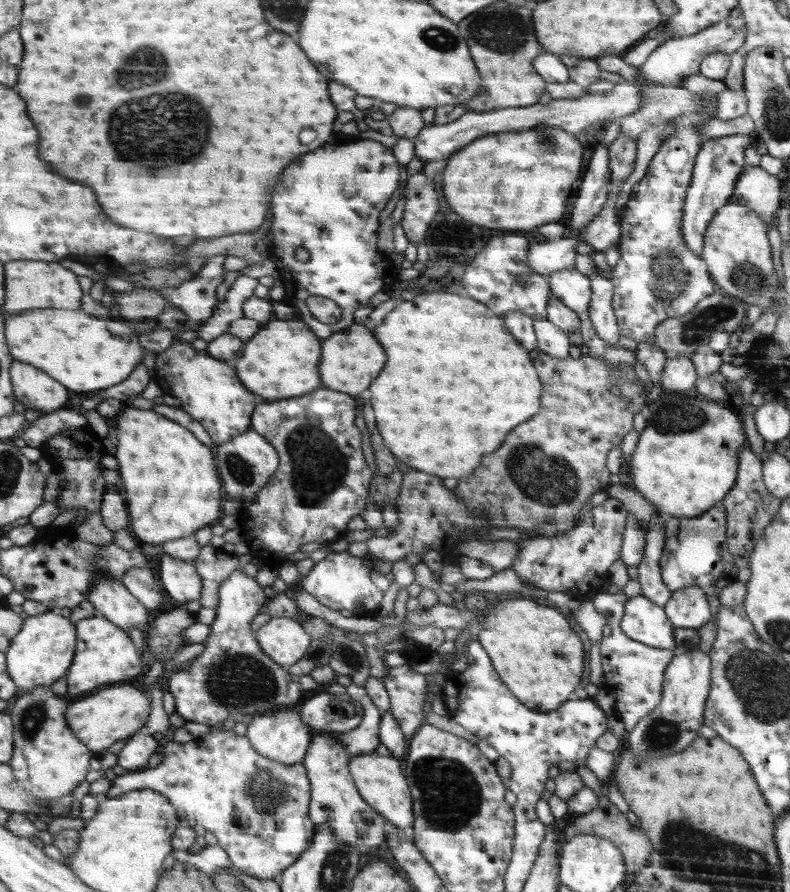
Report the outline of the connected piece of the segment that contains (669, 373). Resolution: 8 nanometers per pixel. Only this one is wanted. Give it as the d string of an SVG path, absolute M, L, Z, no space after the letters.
M676 356L666 359L661 378L664 391L693 393L696 379L696 367L691 357Z

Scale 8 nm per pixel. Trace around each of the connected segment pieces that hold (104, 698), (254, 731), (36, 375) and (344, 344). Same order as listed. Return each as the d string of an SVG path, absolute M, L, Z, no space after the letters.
M132 684L111 687L96 696L74 700L76 704L67 712L73 732L81 738L95 755L108 752L119 740L141 733L153 716L153 700L141 688Z
M286 708L286 710L274 710L258 714L249 720L245 736L250 739L251 746L261 756L289 767L294 764L301 764L309 750L313 734L311 728L303 722L299 712L300 710L297 708Z
M18 359L14 361L13 383L18 401L28 409L38 410L41 416L69 407L74 394L42 368Z
M354 323L347 329L334 333L333 337L325 339L320 362L321 386L356 397L358 396L356 392L362 392L370 386L370 382L380 374L384 364L386 352L378 336L364 323Z

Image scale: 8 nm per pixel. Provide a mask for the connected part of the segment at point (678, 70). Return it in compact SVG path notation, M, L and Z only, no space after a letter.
M743 15L740 17L726 17L718 24L710 26L690 36L670 39L665 41L638 67L640 78L644 78L646 84L662 84L662 86L682 86L682 81L687 76L699 74L701 60L710 52L726 52L732 54L740 50L740 46L746 42L746 21Z

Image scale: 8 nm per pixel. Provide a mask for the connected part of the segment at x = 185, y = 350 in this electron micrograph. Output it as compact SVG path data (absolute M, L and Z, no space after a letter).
M174 338L174 342L168 351L157 353L153 379L164 390L165 394L178 398L182 402L181 407L206 426L218 446L248 431L252 425L254 409L263 402L260 395L246 389L240 379L237 367L230 366L224 359L214 357L207 350L202 352L196 350L190 342L182 342L180 338Z

